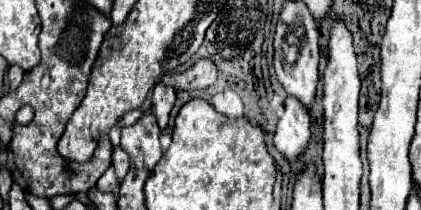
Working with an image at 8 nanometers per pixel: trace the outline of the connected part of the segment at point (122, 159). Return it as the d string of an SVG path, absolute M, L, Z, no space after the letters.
M118 146L118 148L114 150L114 154L112 154L112 162L114 162L114 168L116 168L118 180L122 180L122 178L126 176L128 168L130 168L130 158L128 158L128 154L126 154L120 146Z

